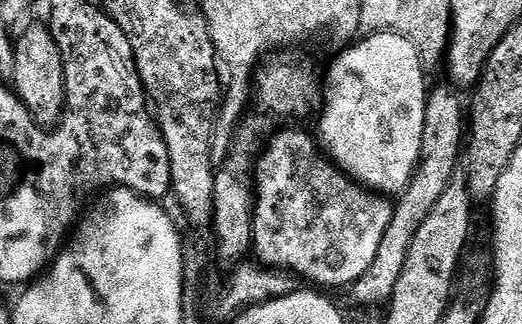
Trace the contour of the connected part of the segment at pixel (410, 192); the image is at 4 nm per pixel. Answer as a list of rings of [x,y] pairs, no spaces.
[[[455,84],[440,85],[428,95],[426,109],[426,127],[424,128],[424,147],[418,168],[403,190],[402,196],[395,202],[390,227],[382,237],[382,247],[378,247],[378,259],[370,265],[370,271],[357,279],[350,293],[356,296],[360,305],[380,305],[391,302],[398,281],[406,267],[410,249],[418,231],[434,211],[438,199],[446,187],[457,176],[456,168],[462,165],[462,150],[466,145],[466,101],[460,98],[461,90]]]

